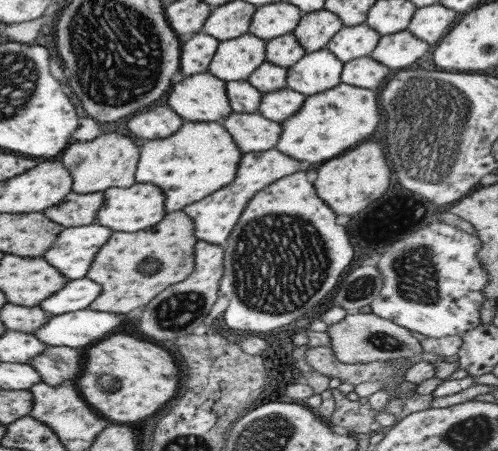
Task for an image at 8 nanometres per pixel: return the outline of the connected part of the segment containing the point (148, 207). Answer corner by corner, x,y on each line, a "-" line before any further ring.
133,184
129,188
109,188
103,192
103,206
95,222
115,232
135,232
150,228
165,216
163,194
153,184

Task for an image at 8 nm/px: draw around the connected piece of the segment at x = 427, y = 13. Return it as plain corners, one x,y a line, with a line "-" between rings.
437,3
433,6
416,8
407,30
413,36
417,36
419,40
433,44
447,32
453,18
455,18
455,12
451,12

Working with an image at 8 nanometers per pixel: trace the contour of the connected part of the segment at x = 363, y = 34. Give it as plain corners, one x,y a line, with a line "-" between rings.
364,22
355,26
341,27
330,39
327,50
345,63
365,57
377,44
379,36

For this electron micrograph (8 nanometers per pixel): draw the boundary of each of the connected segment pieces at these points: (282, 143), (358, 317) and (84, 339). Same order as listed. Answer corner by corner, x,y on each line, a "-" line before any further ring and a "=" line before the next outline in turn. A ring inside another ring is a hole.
339,84
333,90
307,96
303,106
285,122
281,122
283,132
279,136
277,150
295,160
323,162
359,144
363,138
367,138
373,132
373,128
379,122
375,94
377,90
365,90
365,88
=
347,312
345,317
326,328
330,338
330,349
334,357
345,364
365,364
373,361
405,359
417,356
422,351
410,330
401,328
397,323
385,320
373,313
=
76,310
73,314
51,315
43,326
31,334
49,346
81,348
117,332
119,328
121,320
115,314

